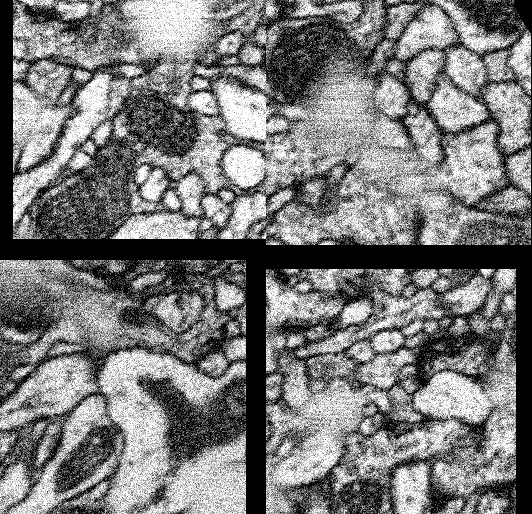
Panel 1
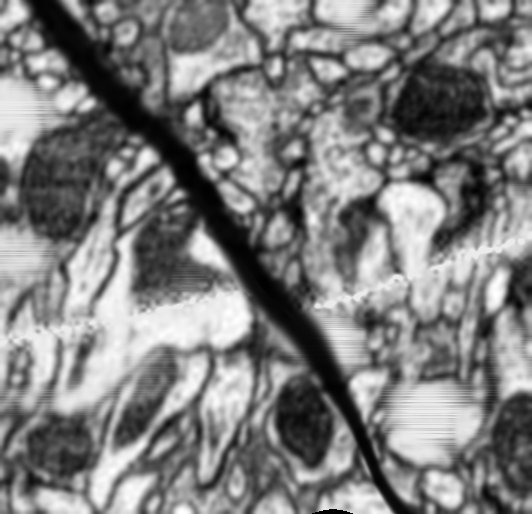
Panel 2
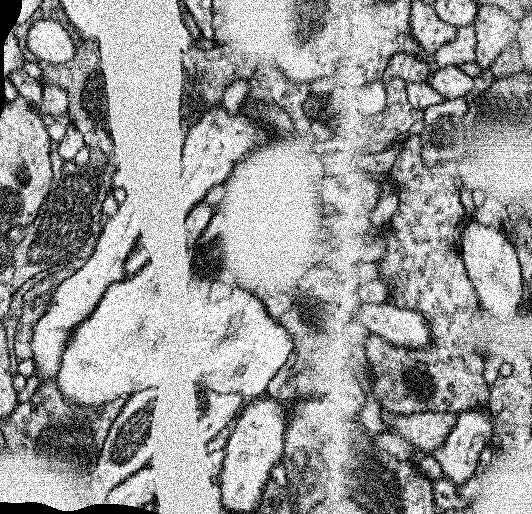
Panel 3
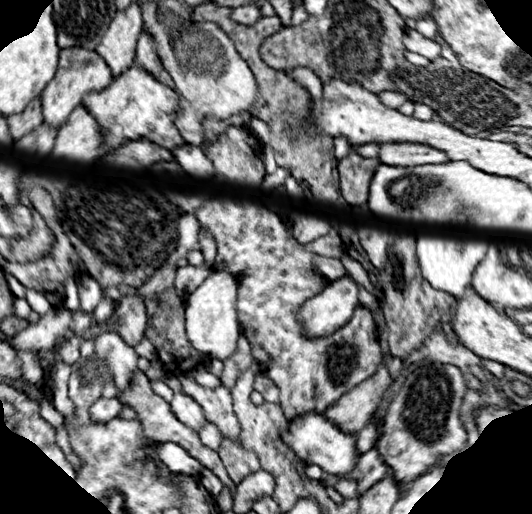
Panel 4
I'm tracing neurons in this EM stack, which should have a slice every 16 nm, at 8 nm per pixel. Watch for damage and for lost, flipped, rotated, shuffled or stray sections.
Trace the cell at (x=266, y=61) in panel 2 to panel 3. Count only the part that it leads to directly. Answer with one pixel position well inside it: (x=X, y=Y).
(x=371, y=102)

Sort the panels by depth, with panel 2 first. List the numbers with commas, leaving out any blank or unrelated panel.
2, 1, 4, 3

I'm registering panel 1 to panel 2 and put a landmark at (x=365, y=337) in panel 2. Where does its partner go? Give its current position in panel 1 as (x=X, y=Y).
(x=377, y=432)

